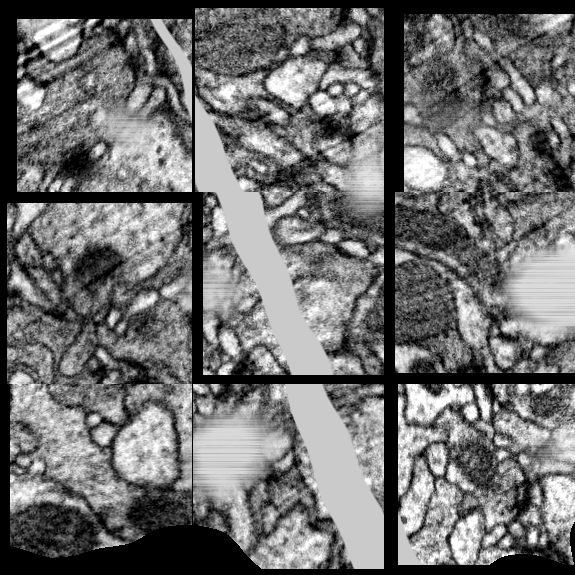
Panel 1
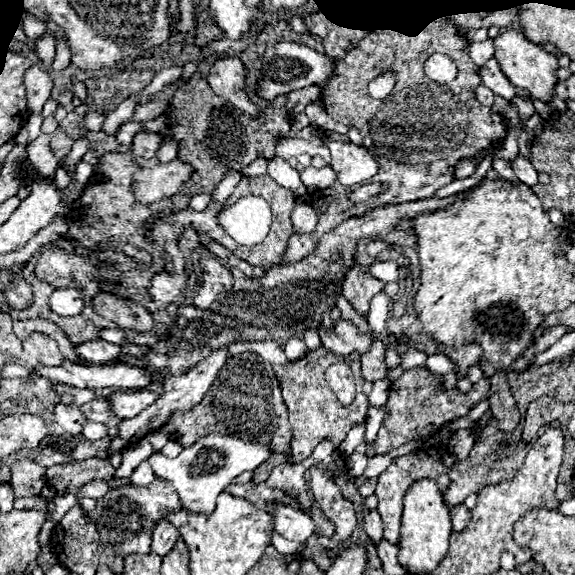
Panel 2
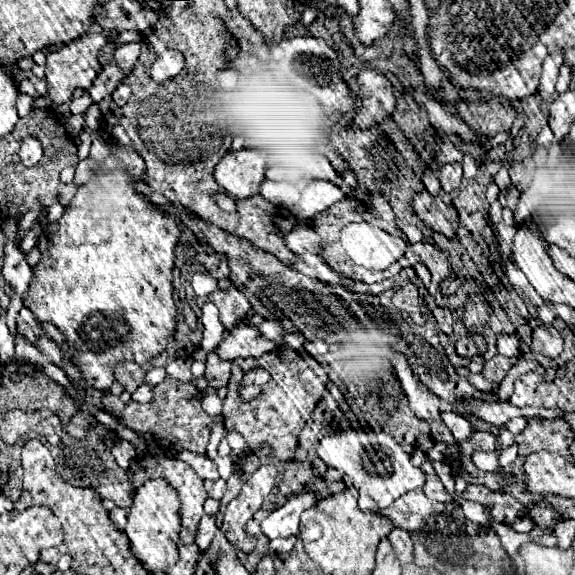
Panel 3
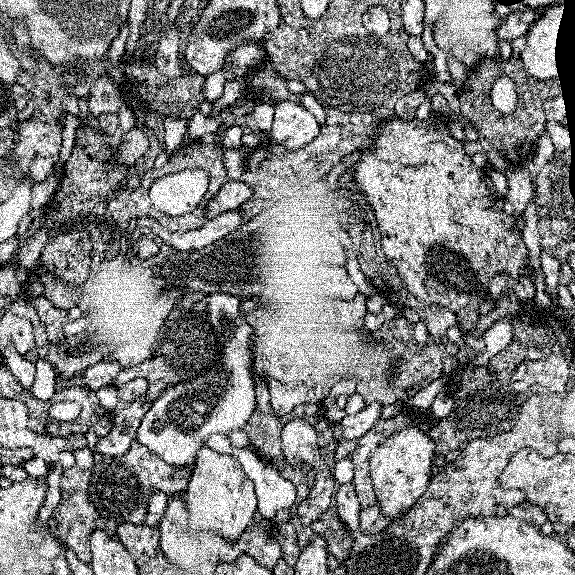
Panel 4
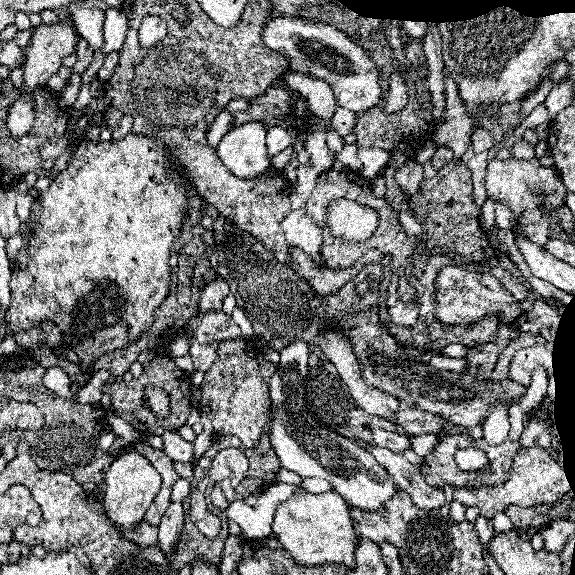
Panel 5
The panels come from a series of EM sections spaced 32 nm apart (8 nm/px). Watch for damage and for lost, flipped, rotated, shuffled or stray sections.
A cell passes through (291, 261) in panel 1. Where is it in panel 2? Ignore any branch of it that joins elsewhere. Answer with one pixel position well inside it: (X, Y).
(339, 379)

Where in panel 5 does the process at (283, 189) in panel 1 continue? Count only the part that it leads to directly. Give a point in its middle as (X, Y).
(212, 299)

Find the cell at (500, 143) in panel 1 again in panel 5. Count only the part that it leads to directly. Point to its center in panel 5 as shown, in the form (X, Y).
(410, 176)

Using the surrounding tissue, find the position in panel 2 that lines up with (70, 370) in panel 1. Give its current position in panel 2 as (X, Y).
(506, 424)

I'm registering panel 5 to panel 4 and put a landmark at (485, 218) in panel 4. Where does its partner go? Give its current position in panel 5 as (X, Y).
(46, 252)

